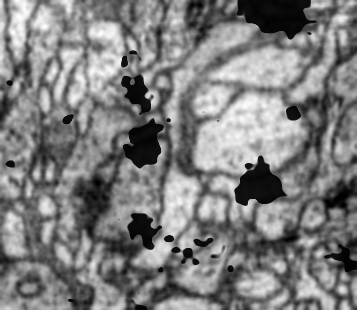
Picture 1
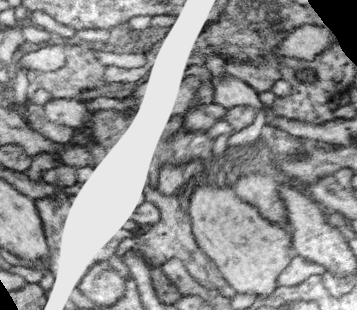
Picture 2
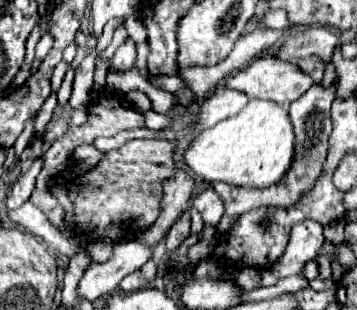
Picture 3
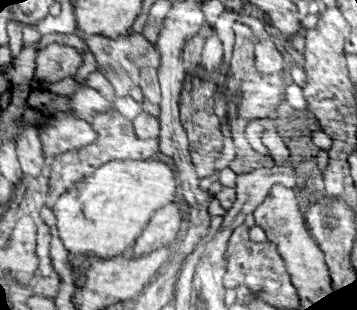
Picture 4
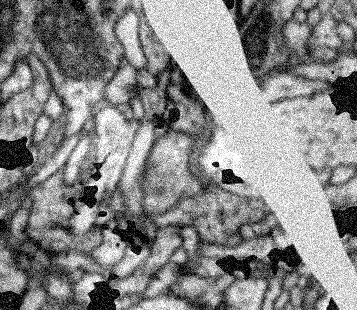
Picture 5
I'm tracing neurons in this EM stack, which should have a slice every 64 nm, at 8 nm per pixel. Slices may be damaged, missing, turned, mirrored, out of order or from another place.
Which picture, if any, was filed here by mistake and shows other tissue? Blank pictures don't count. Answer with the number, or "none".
none

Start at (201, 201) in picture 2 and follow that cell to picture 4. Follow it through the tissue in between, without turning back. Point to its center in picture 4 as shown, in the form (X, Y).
(107, 207)

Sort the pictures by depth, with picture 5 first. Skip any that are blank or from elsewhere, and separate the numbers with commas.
5, 2, 4, 1, 3

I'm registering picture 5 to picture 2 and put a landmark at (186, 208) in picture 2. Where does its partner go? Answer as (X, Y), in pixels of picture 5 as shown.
(197, 180)

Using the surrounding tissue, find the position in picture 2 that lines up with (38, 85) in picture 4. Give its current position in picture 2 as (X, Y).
(130, 295)

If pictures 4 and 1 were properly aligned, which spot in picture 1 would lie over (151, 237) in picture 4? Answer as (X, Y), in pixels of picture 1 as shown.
(232, 91)

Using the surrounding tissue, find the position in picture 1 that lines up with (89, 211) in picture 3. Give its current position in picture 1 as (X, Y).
(100, 239)

